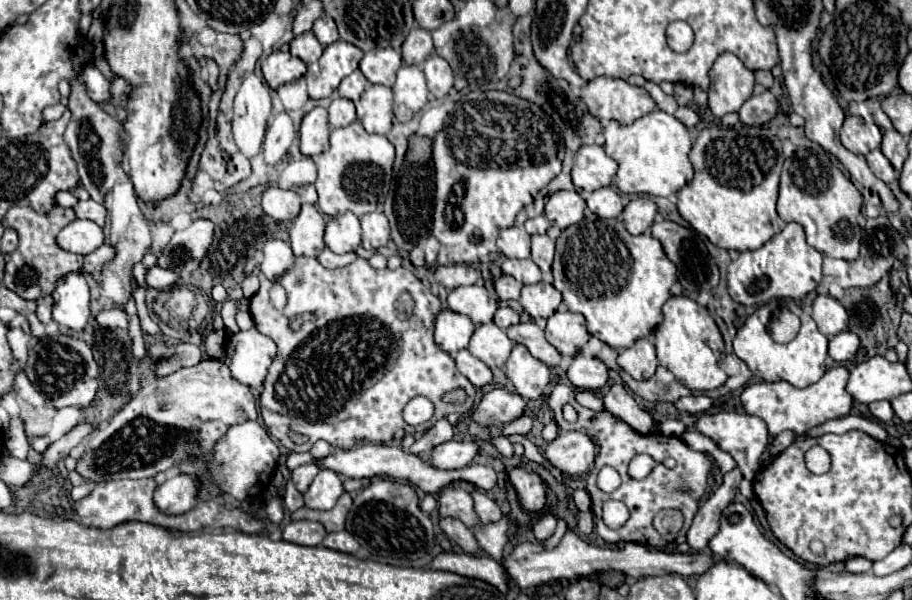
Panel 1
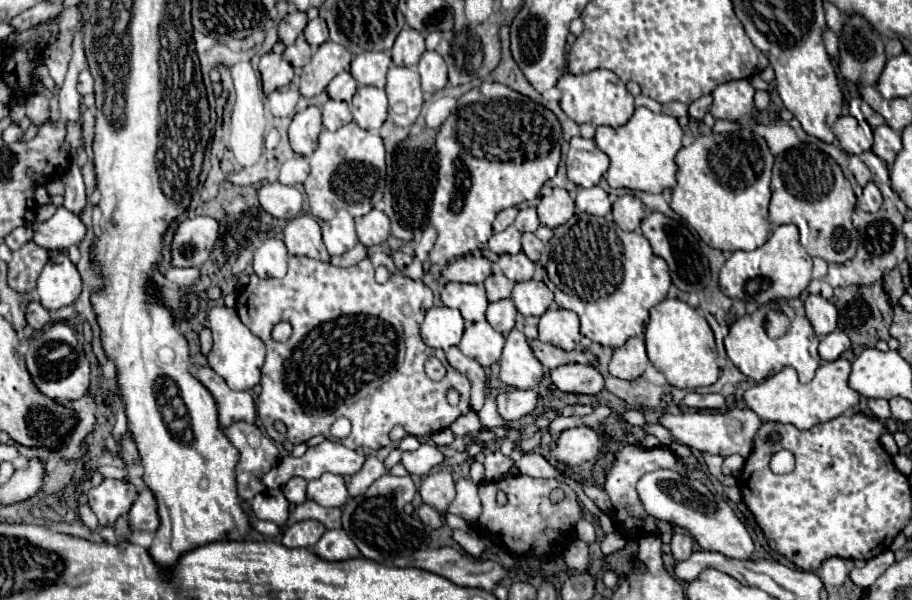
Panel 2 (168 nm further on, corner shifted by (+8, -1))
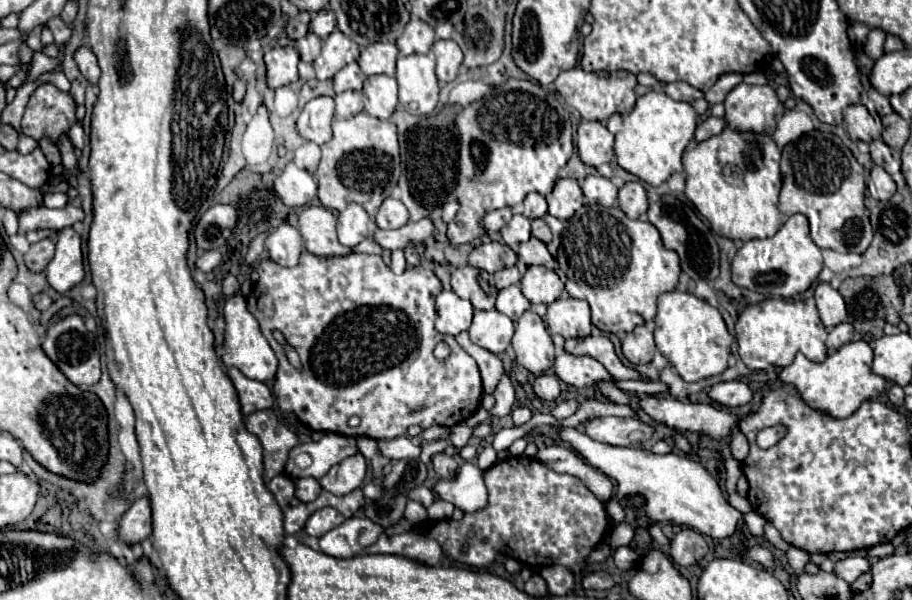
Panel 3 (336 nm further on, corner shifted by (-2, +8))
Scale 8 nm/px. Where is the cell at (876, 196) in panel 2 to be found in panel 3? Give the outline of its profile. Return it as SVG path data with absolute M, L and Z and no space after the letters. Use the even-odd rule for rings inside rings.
M874 166L870 172L870 180L877 189L877 199L881 202L889 201L896 192L896 184L889 173L885 173L881 166Z

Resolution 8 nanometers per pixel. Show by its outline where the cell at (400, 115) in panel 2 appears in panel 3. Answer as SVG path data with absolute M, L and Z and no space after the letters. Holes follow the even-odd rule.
M399 55L397 59L397 75L399 83L399 107L411 115L429 115L437 105L439 85L435 77L435 59L429 55Z

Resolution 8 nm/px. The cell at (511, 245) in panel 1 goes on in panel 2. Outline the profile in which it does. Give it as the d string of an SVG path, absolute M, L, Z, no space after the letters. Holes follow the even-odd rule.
M515 226L505 228L489 238L489 250L495 254L517 254L521 252L521 232Z

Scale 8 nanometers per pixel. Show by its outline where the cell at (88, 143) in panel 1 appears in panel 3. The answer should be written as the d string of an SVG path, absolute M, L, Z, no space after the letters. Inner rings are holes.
M51 19L51 21L47 23L47 27L49 27L51 33L55 35L55 45L57 45L57 47L65 47L65 45L71 41L73 27L67 25L65 21L61 21L61 19Z

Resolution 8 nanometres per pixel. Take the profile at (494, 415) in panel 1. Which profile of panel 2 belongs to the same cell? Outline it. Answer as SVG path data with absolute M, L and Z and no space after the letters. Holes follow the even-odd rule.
M511 390L497 396L497 408L503 420L513 422L531 414L537 406L539 396L533 390Z

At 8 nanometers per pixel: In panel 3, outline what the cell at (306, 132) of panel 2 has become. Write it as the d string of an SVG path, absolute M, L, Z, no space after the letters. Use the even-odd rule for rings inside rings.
M315 97L303 107L297 119L297 131L303 139L323 145L331 139L331 121L333 121L333 99Z

